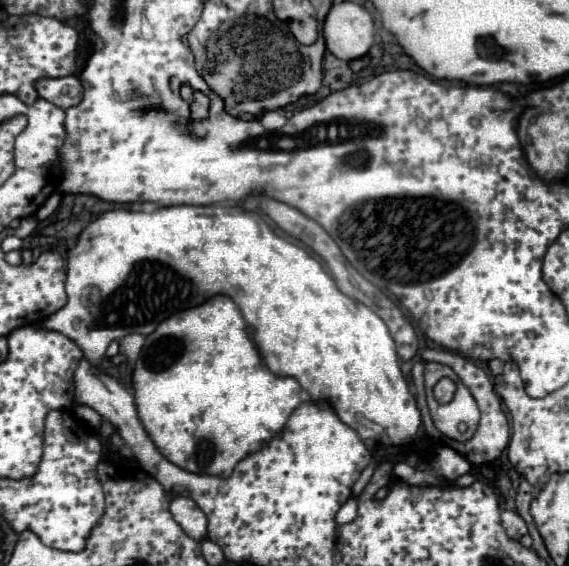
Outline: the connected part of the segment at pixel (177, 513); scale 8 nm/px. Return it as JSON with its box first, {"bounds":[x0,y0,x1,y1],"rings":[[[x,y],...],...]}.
{"bounds":[170,496,206,540],"rings":[[[186,496],[174,498],[170,502],[170,512],[188,536],[192,536],[194,540],[202,540],[206,536],[206,516],[204,512],[200,512],[200,508],[192,498]]]}

